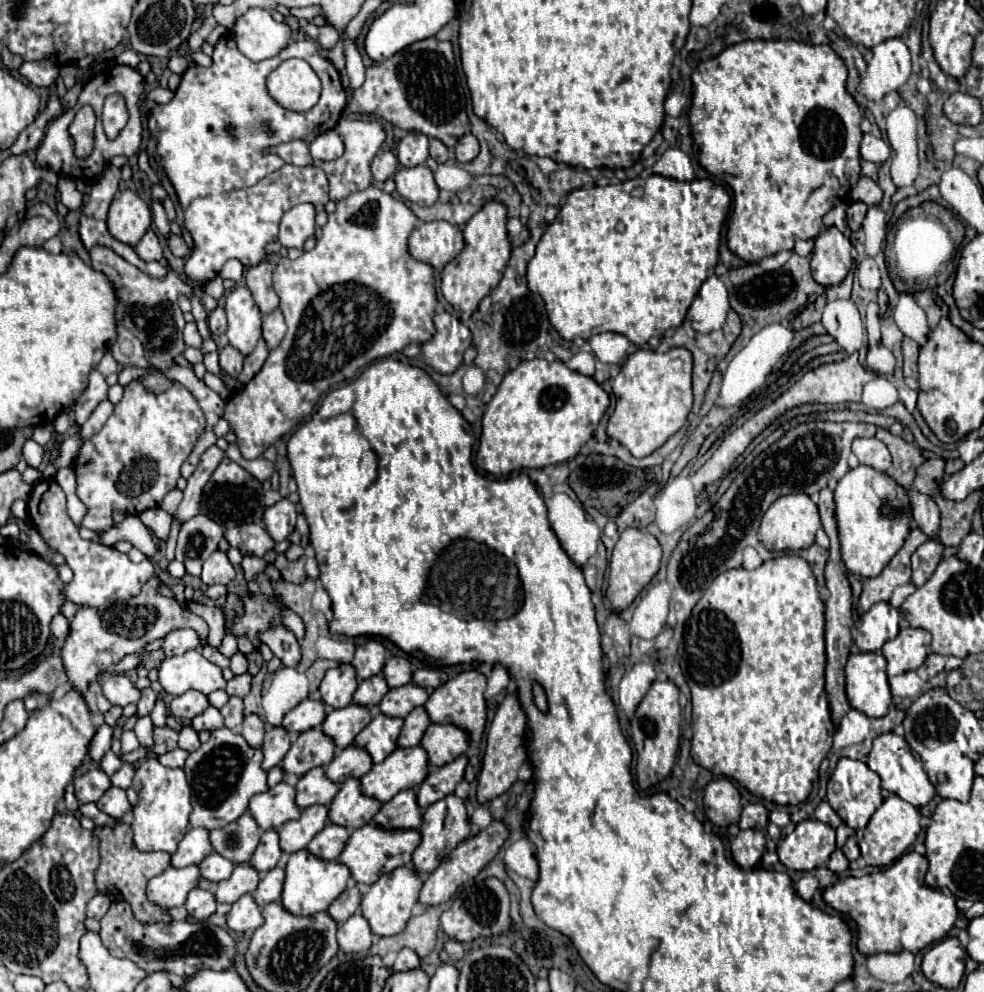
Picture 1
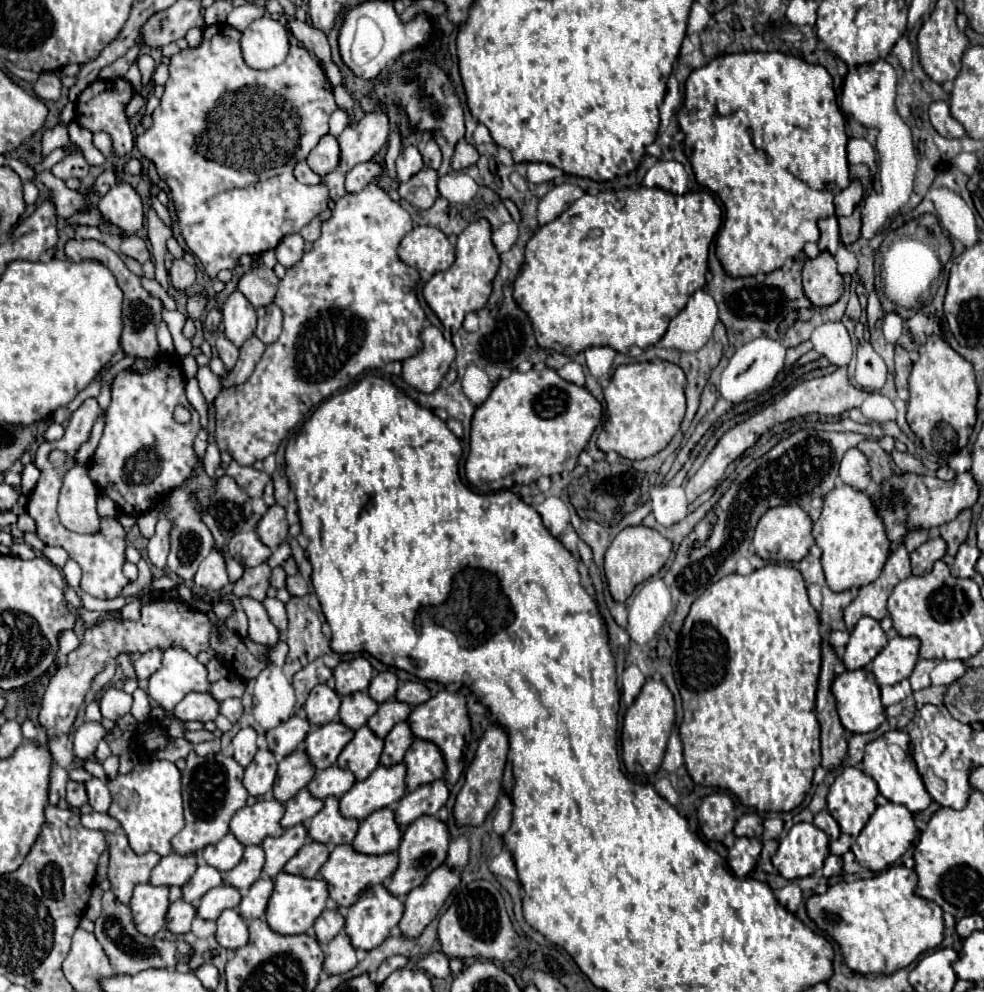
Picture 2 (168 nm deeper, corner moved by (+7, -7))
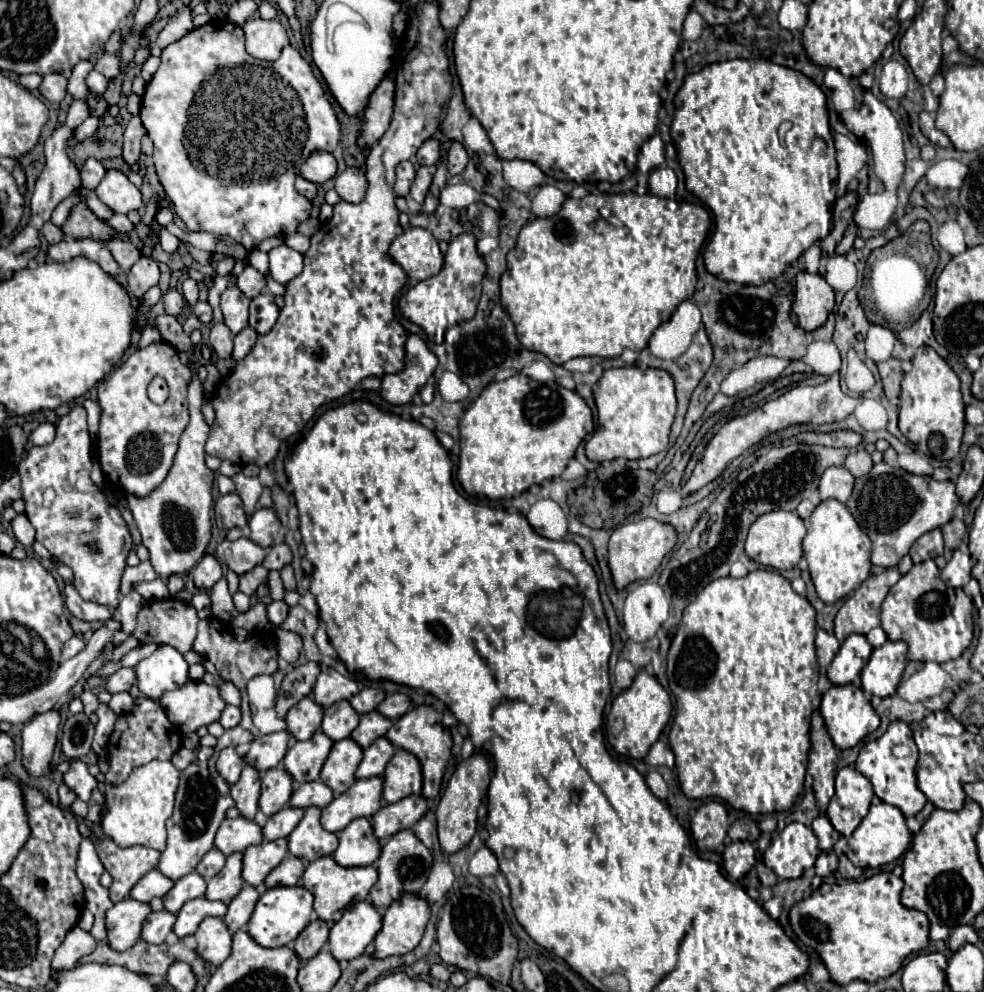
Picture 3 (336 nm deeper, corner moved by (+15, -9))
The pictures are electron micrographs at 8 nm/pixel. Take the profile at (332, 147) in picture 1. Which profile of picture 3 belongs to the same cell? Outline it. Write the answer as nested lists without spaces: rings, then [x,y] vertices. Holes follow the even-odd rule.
[[[312,154],[300,168],[300,176],[314,184],[324,184],[336,176],[336,160],[332,154]]]

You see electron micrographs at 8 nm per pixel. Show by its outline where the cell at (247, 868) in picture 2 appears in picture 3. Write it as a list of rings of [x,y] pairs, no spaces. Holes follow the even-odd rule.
[[[234,852],[226,858],[224,868],[208,882],[206,898],[230,904],[230,900],[240,892],[244,884],[240,872],[242,872],[242,854]]]

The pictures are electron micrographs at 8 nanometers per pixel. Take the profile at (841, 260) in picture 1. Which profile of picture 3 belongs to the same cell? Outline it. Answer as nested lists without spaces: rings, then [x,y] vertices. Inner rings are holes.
[[[800,272],[796,276],[796,298],[792,312],[798,318],[798,326],[812,332],[826,324],[828,314],[834,308],[834,290],[822,276]]]

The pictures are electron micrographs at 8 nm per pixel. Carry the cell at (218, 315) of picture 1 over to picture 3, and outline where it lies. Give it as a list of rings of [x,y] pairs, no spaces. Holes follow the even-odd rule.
[[[198,302],[192,310],[192,314],[196,314],[204,324],[212,322],[212,306],[208,302]]]

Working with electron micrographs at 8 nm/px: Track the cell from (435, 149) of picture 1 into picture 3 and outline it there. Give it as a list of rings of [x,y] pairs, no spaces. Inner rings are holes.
[[[430,138],[430,140],[426,140],[426,142],[420,146],[420,150],[416,152],[416,158],[418,158],[420,164],[432,166],[432,164],[436,164],[436,162],[440,160],[440,150],[442,150],[442,142]]]

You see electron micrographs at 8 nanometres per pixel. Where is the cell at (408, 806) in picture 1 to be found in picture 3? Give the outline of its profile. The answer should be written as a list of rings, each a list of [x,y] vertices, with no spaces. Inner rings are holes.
[[[356,818],[344,830],[338,832],[338,848],[332,854],[336,864],[350,866],[372,866],[380,856],[380,842],[372,834],[368,818]]]

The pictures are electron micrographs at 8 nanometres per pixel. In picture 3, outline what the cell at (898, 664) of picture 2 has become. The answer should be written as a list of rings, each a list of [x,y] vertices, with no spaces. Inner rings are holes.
[[[886,640],[884,646],[872,650],[872,656],[862,670],[862,690],[880,698],[896,694],[906,666],[906,654],[908,644],[902,640]]]

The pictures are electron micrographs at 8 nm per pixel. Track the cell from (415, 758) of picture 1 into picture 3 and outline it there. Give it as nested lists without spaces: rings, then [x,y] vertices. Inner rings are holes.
[[[382,778],[356,780],[344,794],[322,808],[322,828],[328,832],[344,830],[356,818],[372,818],[382,808]]]

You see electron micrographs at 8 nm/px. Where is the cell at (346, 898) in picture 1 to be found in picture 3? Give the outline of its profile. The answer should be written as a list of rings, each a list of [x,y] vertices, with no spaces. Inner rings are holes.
[[[314,920],[294,940],[294,952],[296,952],[296,956],[302,962],[306,962],[306,960],[316,956],[326,946],[326,940],[328,940],[328,926],[326,926],[326,922],[324,920]]]

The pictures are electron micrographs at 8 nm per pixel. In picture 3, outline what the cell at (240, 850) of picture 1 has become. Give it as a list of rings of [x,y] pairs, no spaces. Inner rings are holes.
[[[212,848],[212,850],[200,860],[200,864],[196,866],[196,872],[198,872],[204,880],[210,880],[212,876],[216,876],[216,874],[220,872],[220,868],[224,868],[224,860],[226,860],[226,856],[224,856],[220,850]]]

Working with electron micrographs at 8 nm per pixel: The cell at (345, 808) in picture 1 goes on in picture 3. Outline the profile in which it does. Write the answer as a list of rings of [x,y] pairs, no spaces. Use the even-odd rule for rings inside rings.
[[[306,808],[304,818],[288,836],[288,852],[304,862],[330,856],[338,846],[338,836],[320,826],[320,808]]]

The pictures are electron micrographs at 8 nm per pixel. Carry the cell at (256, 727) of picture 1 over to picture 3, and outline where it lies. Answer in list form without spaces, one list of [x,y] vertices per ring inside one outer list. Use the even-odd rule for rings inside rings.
[[[226,748],[226,750],[220,752],[220,758],[218,758],[218,762],[216,762],[216,770],[218,770],[218,774],[220,774],[230,786],[238,782],[242,768],[244,768],[244,760],[236,754],[234,748]]]

